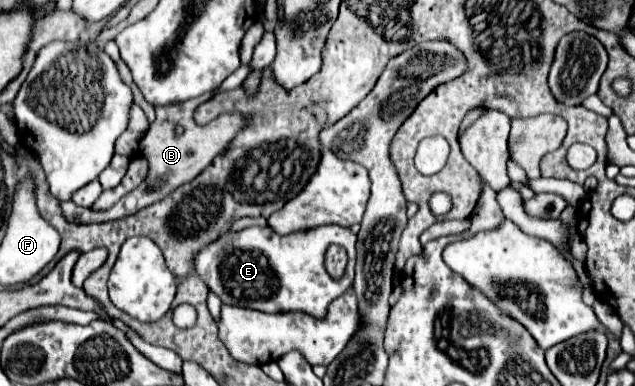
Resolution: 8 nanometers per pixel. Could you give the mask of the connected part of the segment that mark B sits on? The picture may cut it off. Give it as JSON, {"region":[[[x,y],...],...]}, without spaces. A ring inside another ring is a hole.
{"region":[[[166,105],[166,107],[156,109],[156,121],[148,129],[146,137],[140,143],[140,153],[150,163],[148,177],[140,183],[140,187],[136,187],[134,191],[124,195],[112,209],[100,211],[100,213],[94,213],[90,209],[82,209],[82,207],[74,205],[72,201],[61,202],[60,209],[63,216],[77,224],[89,224],[114,221],[128,217],[128,215],[134,215],[136,211],[168,197],[178,185],[190,183],[202,169],[206,169],[212,163],[212,159],[216,155],[220,155],[228,147],[228,143],[236,137],[236,133],[242,129],[242,125],[244,125],[244,119],[236,113],[220,115],[218,119],[210,121],[208,125],[196,125],[192,119],[192,107],[190,107],[190,111],[186,111],[186,107],[180,107],[180,105],[174,105],[174,107]],[[174,125],[182,125],[182,129],[184,129],[182,135],[176,135],[172,131]]]}

